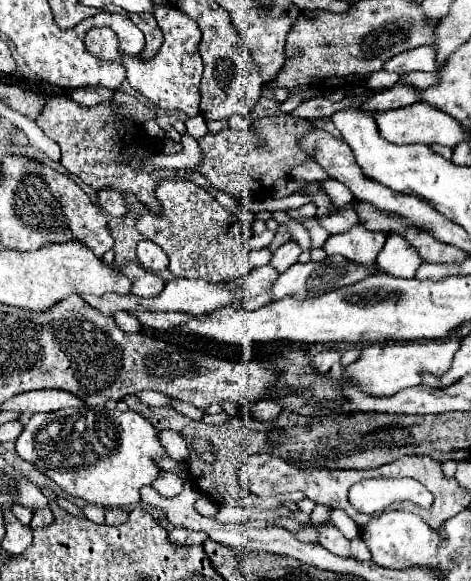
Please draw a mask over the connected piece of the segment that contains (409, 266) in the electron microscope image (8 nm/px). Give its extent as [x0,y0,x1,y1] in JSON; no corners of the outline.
[376,234,422,278]

